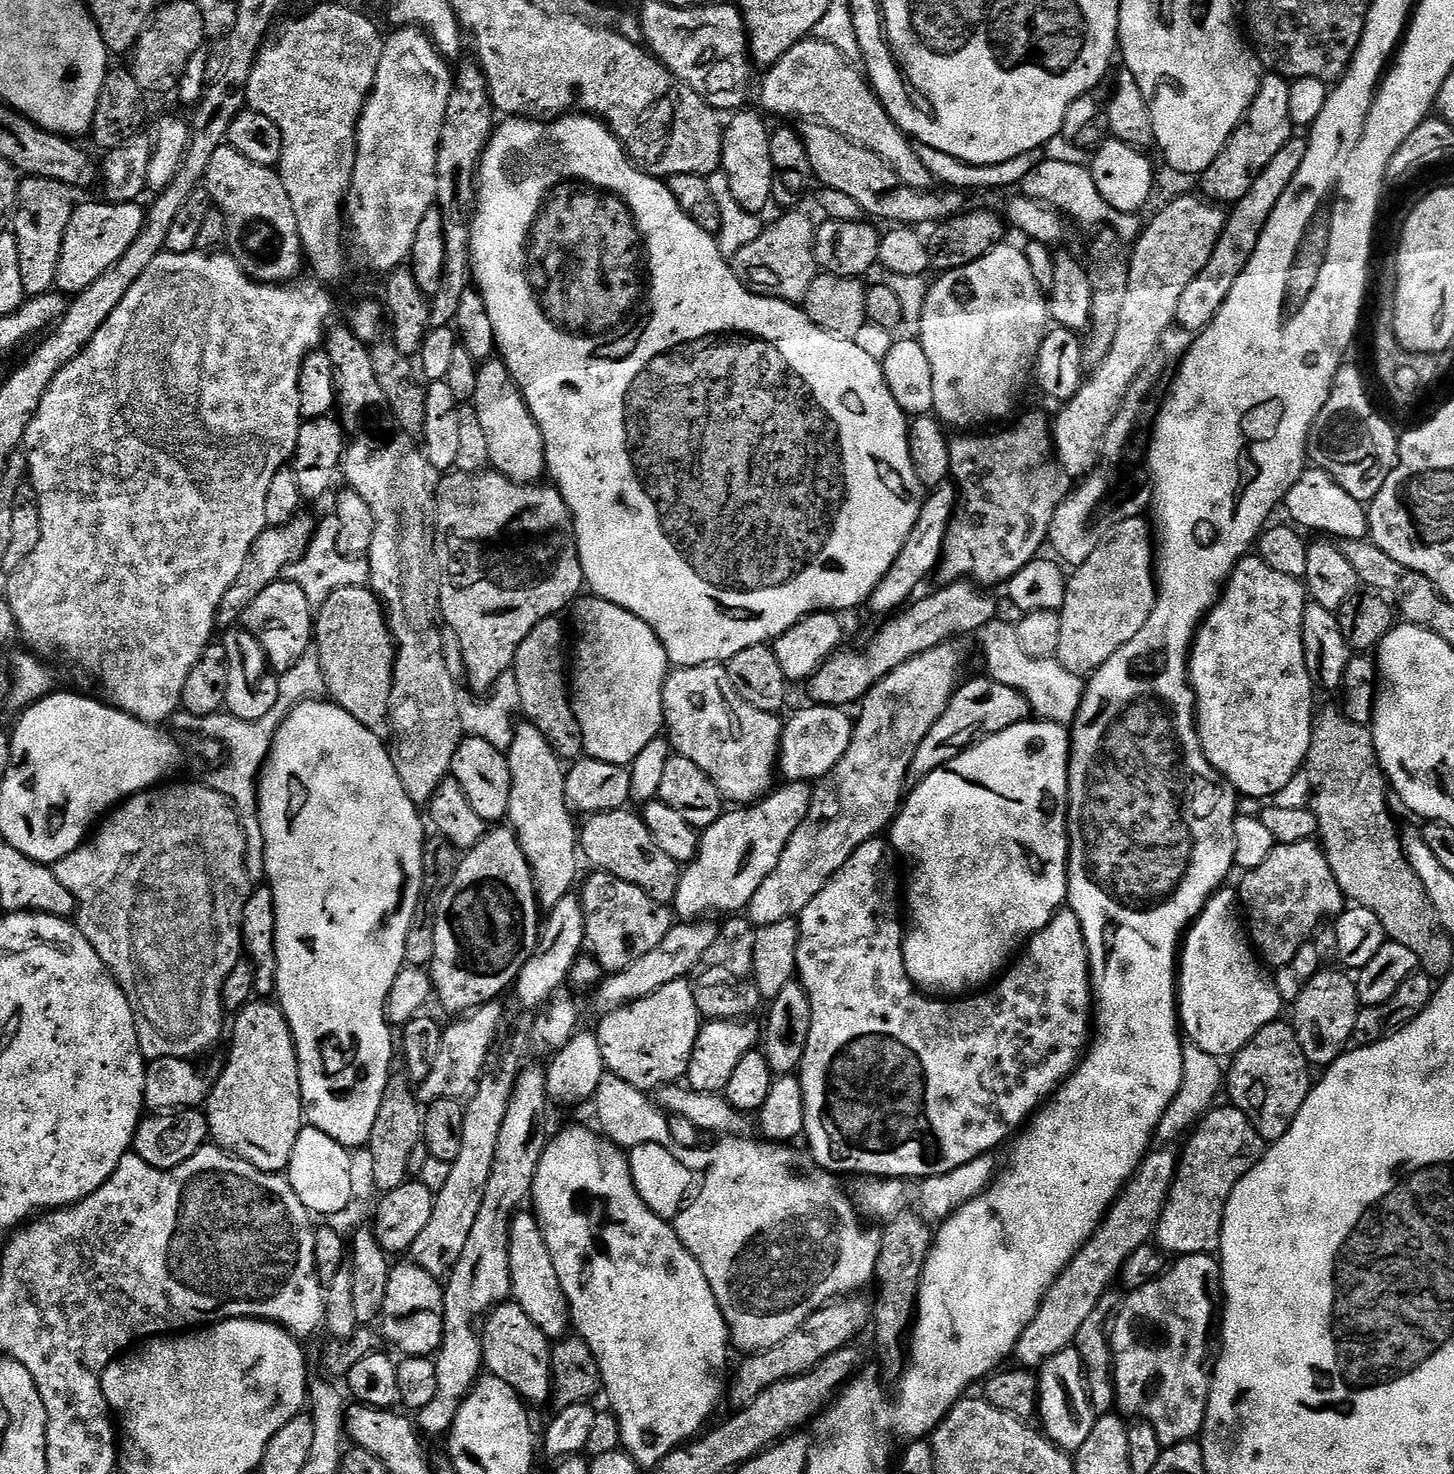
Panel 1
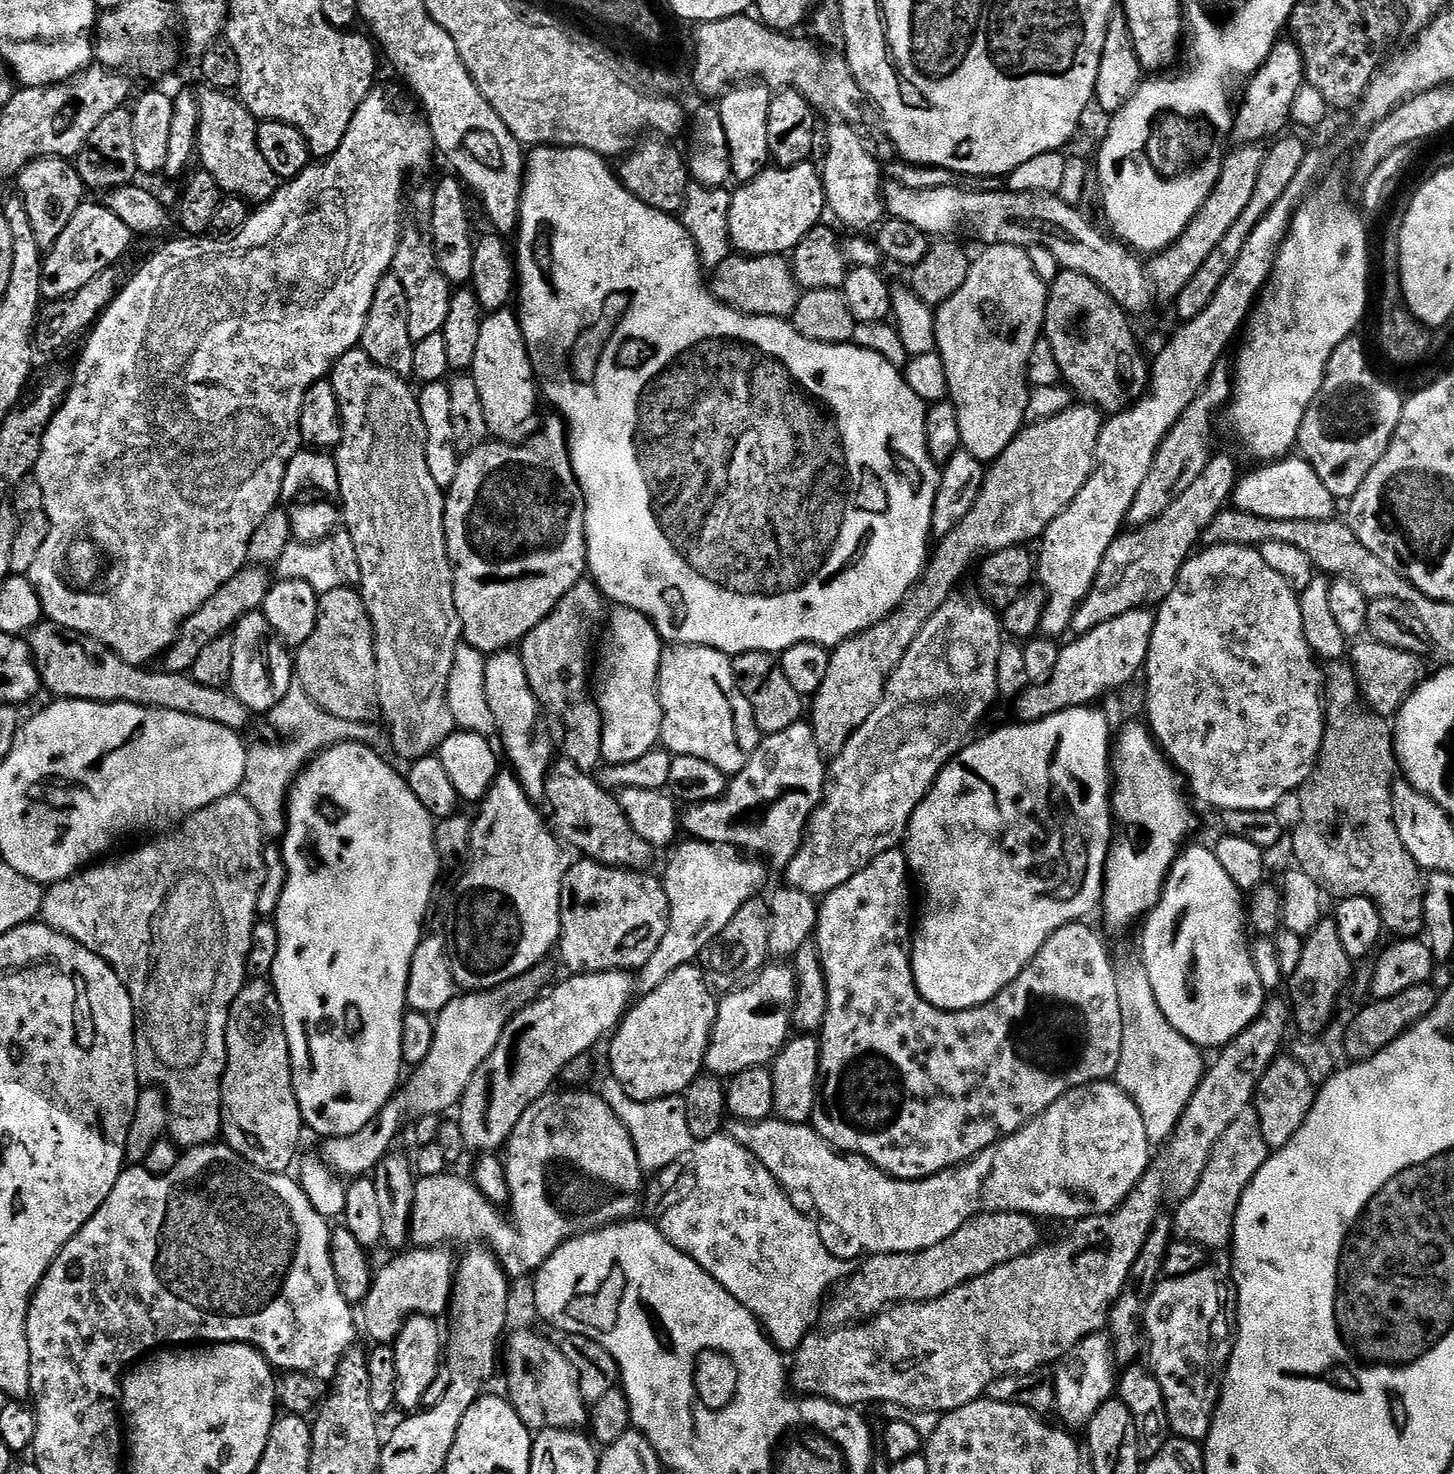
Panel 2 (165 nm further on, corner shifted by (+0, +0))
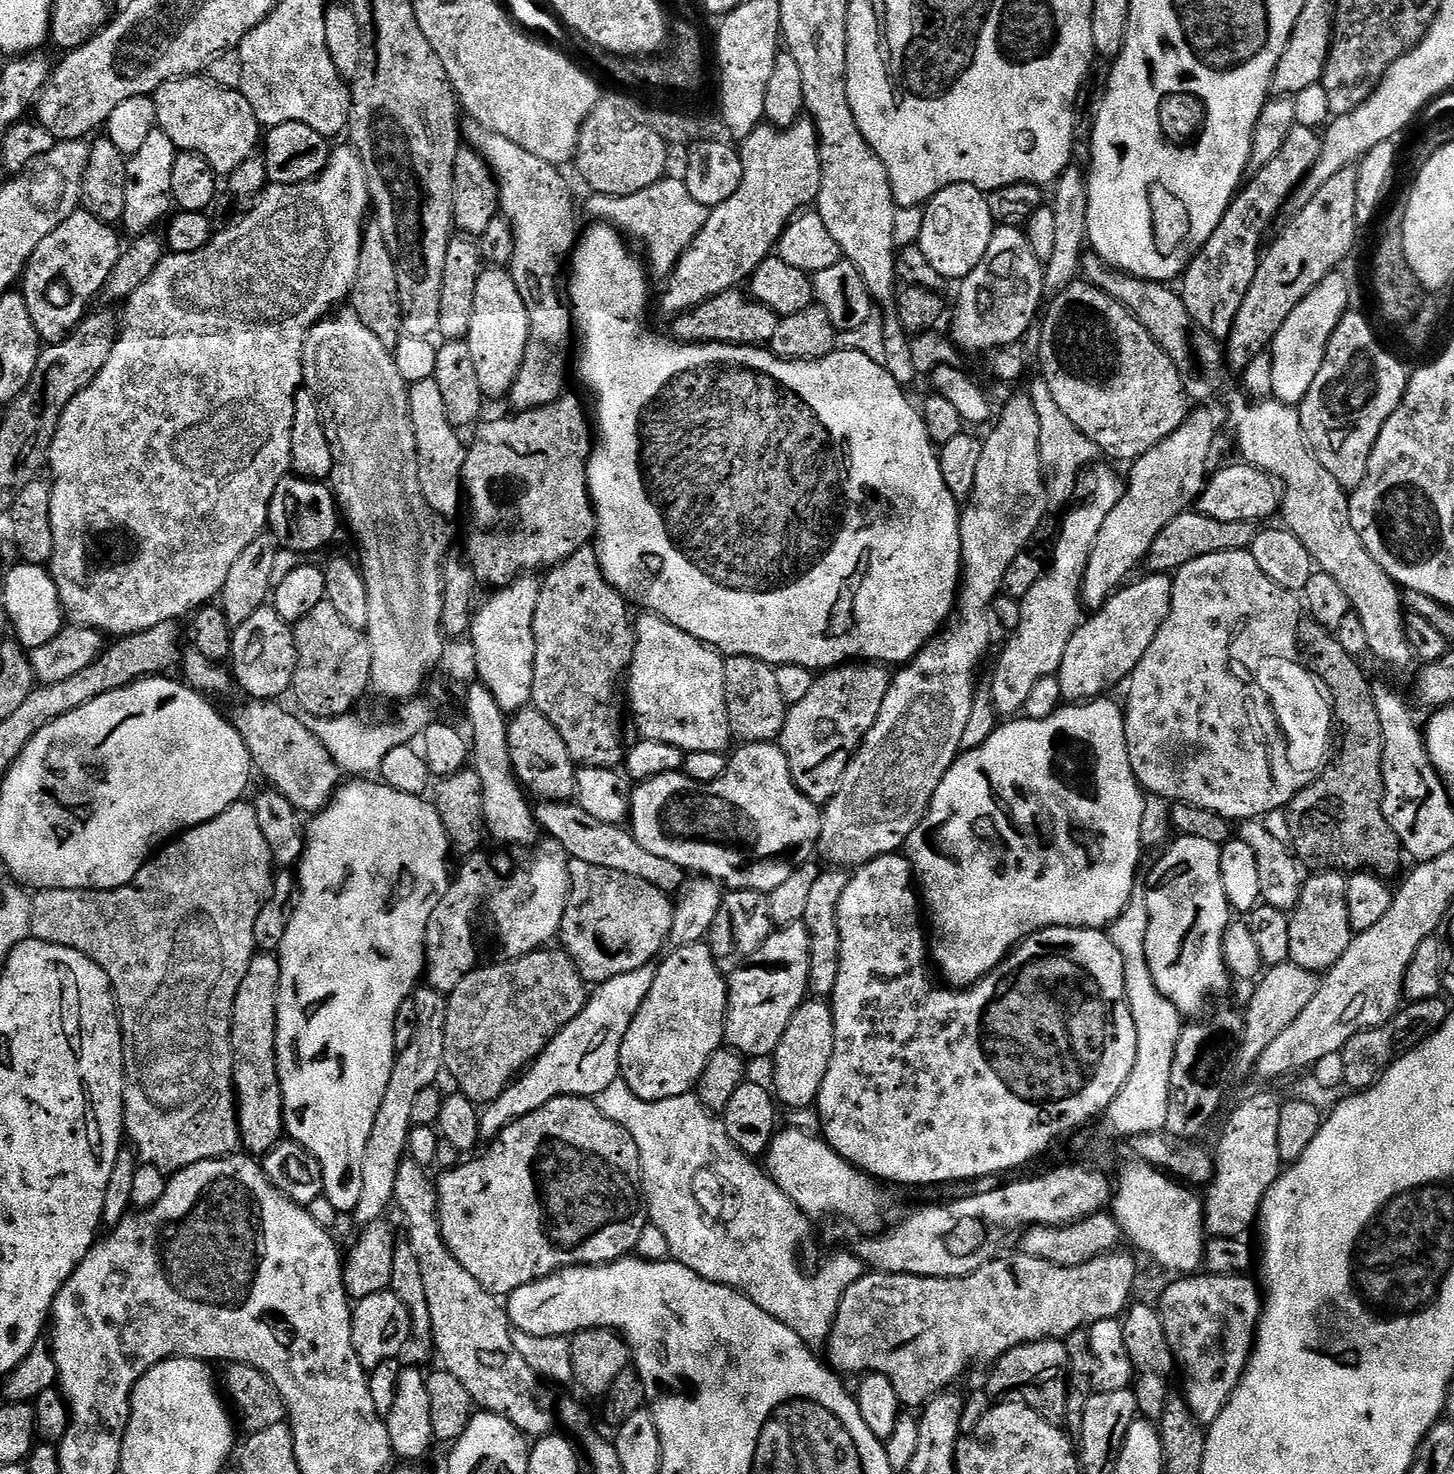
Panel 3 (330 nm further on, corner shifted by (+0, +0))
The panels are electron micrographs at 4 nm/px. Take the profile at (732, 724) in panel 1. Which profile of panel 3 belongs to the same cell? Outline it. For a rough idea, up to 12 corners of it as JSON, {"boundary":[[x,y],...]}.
{"boundary":[[666,618],[634,624],[639,735],[727,753],[725,657]]}

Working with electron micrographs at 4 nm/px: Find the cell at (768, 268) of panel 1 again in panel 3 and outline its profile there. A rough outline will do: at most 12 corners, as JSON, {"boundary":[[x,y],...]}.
{"boundary":[[744,290],[677,315],[683,343],[771,345],[780,317]]}

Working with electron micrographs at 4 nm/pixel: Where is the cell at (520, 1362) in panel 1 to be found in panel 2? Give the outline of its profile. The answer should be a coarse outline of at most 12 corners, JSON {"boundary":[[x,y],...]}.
{"boundary":[[559,1343],[502,1348],[507,1399],[529,1432],[580,1430],[590,1408]]}

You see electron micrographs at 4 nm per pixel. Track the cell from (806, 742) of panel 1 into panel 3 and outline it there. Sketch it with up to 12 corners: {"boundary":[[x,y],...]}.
{"boundary":[[779,743],[709,784],[639,781],[630,831],[728,890],[813,859],[822,812]]}

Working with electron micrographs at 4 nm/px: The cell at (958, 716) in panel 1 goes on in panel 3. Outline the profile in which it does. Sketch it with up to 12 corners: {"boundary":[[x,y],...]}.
{"boundary":[[1148,574],[1085,619],[1058,673],[1065,701],[1127,681],[1170,614]]}

